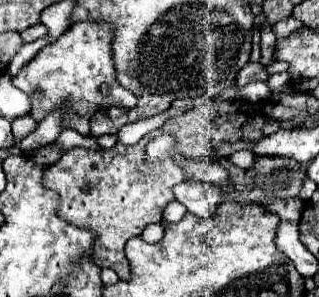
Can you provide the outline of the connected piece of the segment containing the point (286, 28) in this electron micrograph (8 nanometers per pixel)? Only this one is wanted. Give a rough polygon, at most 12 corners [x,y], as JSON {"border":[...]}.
{"border":[[289,17],[273,25],[277,39],[285,39],[303,27]]}

